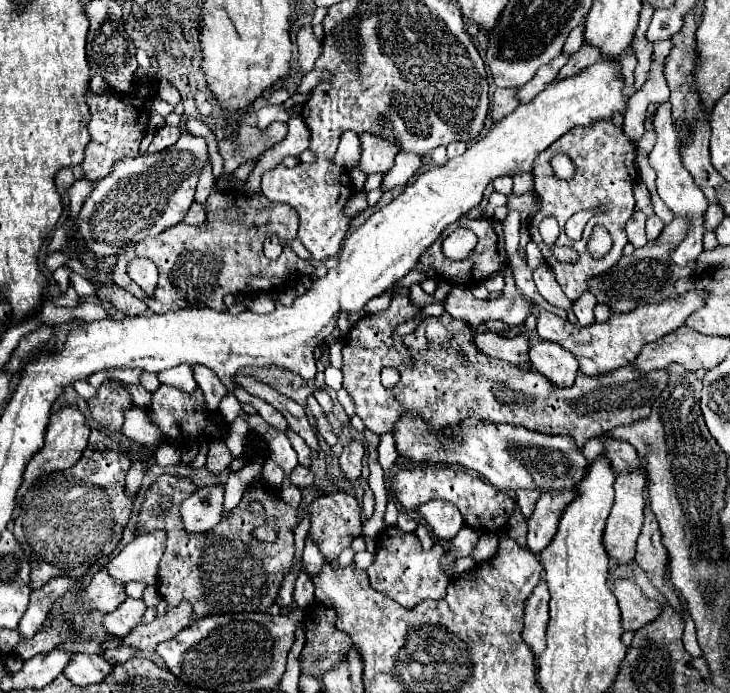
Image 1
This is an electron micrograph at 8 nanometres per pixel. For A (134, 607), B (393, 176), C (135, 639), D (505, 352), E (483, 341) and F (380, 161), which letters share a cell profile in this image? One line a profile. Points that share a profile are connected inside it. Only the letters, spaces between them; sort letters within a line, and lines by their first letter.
A
B
C
D E
F

